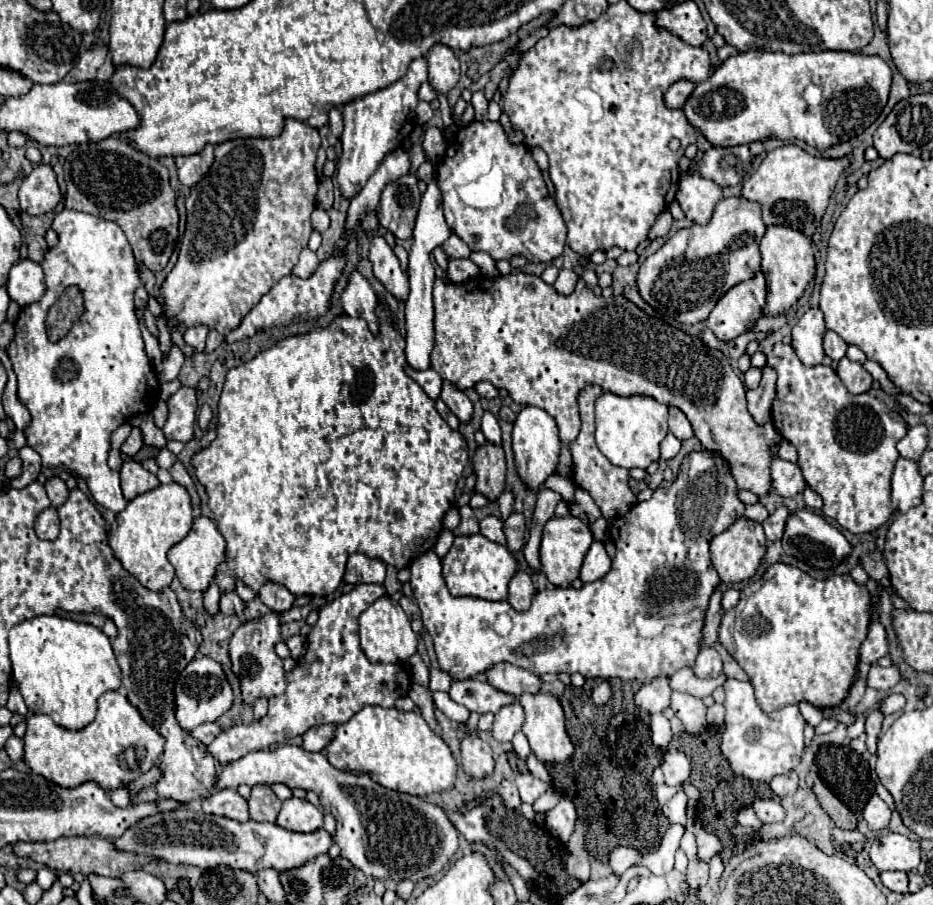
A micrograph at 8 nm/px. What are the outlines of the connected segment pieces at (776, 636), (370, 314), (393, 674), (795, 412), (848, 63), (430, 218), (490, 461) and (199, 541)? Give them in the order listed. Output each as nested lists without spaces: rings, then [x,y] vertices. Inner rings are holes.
[[[777,562],[777,564],[771,564],[767,568],[767,572],[761,576],[761,580],[749,582],[745,586],[745,590],[741,592],[739,604],[723,614],[721,628],[719,628],[719,642],[729,650],[729,654],[737,660],[737,664],[747,672],[749,682],[755,688],[755,698],[765,712],[777,712],[779,708],[785,708],[787,704],[797,704],[799,706],[801,702],[807,702],[807,704],[823,710],[823,708],[837,708],[851,694],[851,688],[853,688],[853,682],[855,682],[855,672],[857,672],[857,666],[859,666],[859,648],[861,648],[863,640],[867,638],[869,626],[871,626],[871,594],[865,586],[857,584],[849,574],[831,576],[827,580],[815,580],[795,566]]]
[[[353,270],[349,274],[347,286],[341,294],[341,306],[347,316],[359,316],[365,318],[371,332],[377,332],[377,316],[375,316],[375,306],[377,306],[377,294],[373,292],[369,280]]]
[[[357,584],[349,594],[325,604],[319,610],[319,620],[313,624],[307,636],[305,656],[297,660],[291,672],[285,674],[285,692],[269,698],[269,712],[261,720],[221,732],[207,746],[207,752],[211,752],[221,764],[233,762],[247,752],[285,744],[287,740],[307,732],[311,726],[343,724],[363,706],[395,706],[401,696],[407,696],[411,688],[411,676],[407,668],[383,662],[373,664],[359,646],[359,614],[381,596],[385,596],[383,584]]]
[[[775,344],[773,352],[767,356],[767,364],[777,372],[777,394],[771,408],[771,420],[781,438],[797,448],[799,468],[803,470],[807,486],[823,498],[823,514],[837,520],[853,534],[865,534],[883,526],[895,510],[889,498],[891,474],[899,458],[895,444],[907,434],[907,424],[901,414],[889,410],[873,394],[849,394],[831,366],[803,366],[789,344]]]
[[[749,50],[727,58],[705,82],[697,84],[693,96],[687,98],[683,110],[689,122],[713,144],[713,146],[739,146],[767,138],[801,140],[817,150],[827,150],[839,142],[847,142],[863,134],[881,114],[887,104],[891,86],[891,68],[879,56],[865,56],[859,52],[809,52],[809,54],[785,54],[767,50]],[[815,84],[823,92],[819,106],[809,106],[803,98],[805,86]]]
[[[429,182],[427,190],[421,198],[415,232],[413,232],[413,246],[409,250],[409,266],[407,266],[411,292],[405,302],[405,322],[407,322],[405,354],[407,354],[409,366],[415,370],[429,368],[429,354],[433,350],[433,296],[431,296],[431,292],[433,292],[433,284],[435,284],[435,270],[433,270],[433,264],[429,258],[431,258],[431,252],[437,246],[441,246],[449,236],[451,236],[451,230],[443,216],[443,198],[441,198],[439,186],[437,186],[437,182]]]
[[[485,442],[485,446],[479,446],[473,456],[473,470],[477,474],[475,492],[487,496],[489,500],[497,500],[505,490],[503,448],[493,442]]]
[[[205,516],[195,518],[193,530],[179,544],[175,544],[169,550],[167,558],[175,566],[177,578],[181,580],[183,588],[193,590],[193,592],[205,592],[209,588],[209,584],[215,580],[215,572],[217,572],[219,564],[223,564],[223,560],[225,560],[225,538],[221,536],[217,526],[209,518],[205,518]]]

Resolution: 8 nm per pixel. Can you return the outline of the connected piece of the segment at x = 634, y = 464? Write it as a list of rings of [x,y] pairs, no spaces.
[[[603,392],[595,402],[595,440],[599,450],[611,464],[631,468],[647,468],[659,460],[659,444],[667,436],[667,406],[651,396],[615,396]]]

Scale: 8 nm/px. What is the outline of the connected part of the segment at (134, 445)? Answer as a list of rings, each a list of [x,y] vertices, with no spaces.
[[[133,428],[131,436],[125,440],[125,444],[123,444],[121,450],[123,450],[123,454],[127,454],[127,456],[135,456],[141,446],[143,446],[143,442],[141,442],[141,432]]]

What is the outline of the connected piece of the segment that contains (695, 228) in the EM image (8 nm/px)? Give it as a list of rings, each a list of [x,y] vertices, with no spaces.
[[[723,198],[707,224],[693,224],[671,236],[655,254],[647,256],[637,274],[641,298],[657,312],[671,316],[681,324],[699,324],[707,320],[713,306],[735,284],[755,278],[759,266],[759,242],[765,234],[761,206],[745,198]]]

